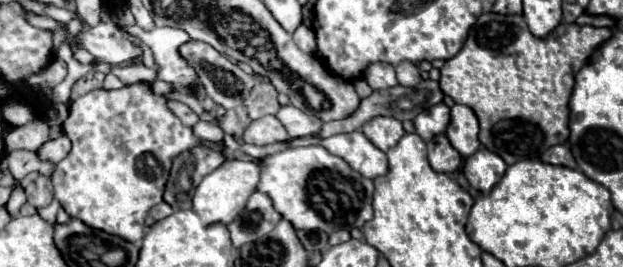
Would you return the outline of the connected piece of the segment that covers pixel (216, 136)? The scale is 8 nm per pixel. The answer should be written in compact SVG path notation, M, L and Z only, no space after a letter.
M198 121L198 123L194 125L194 133L196 133L200 139L212 141L212 143L222 143L222 139L224 139L220 127L214 125L214 123L208 123L208 121Z

